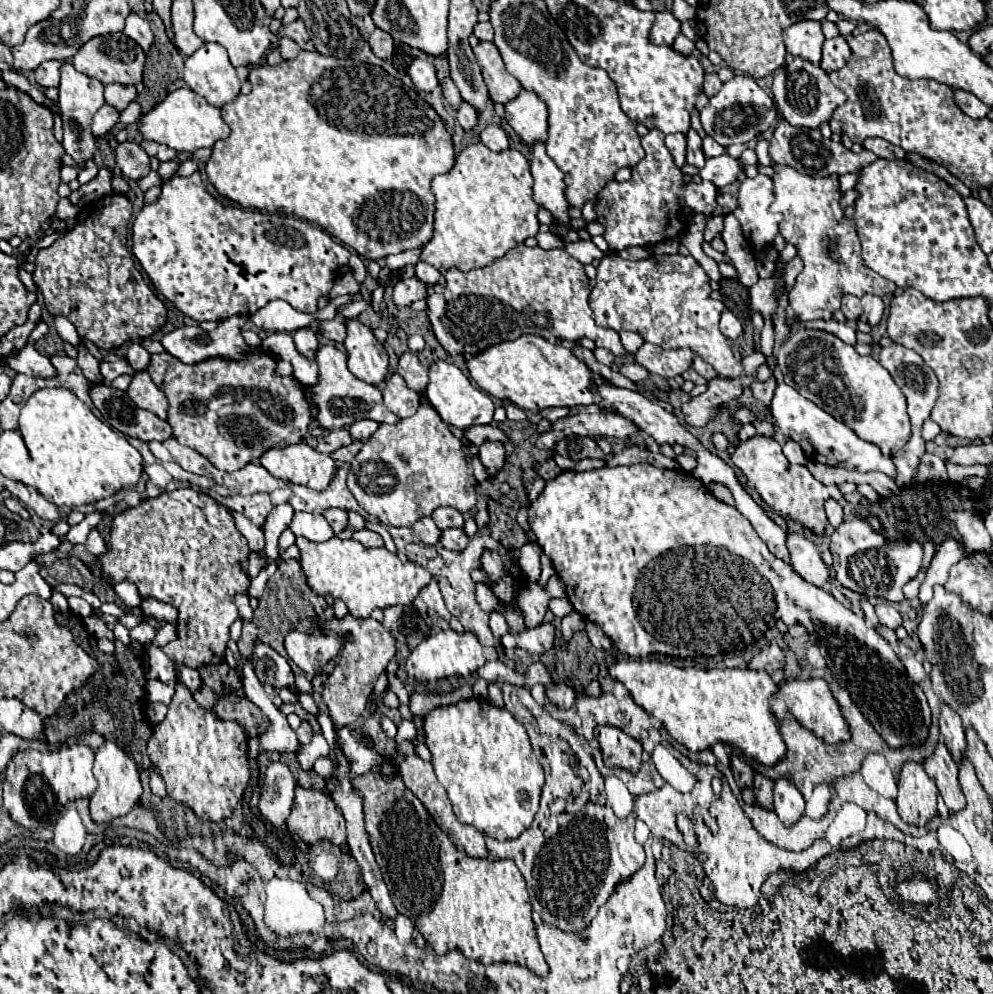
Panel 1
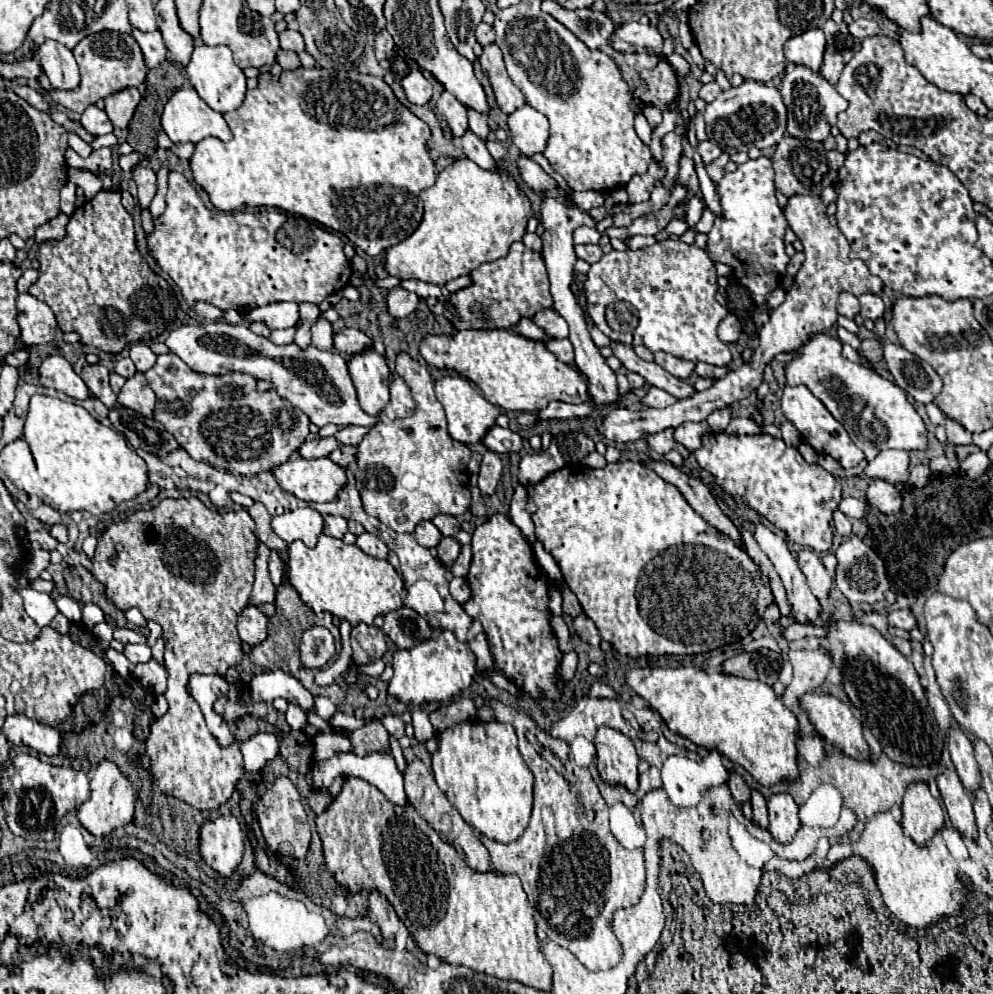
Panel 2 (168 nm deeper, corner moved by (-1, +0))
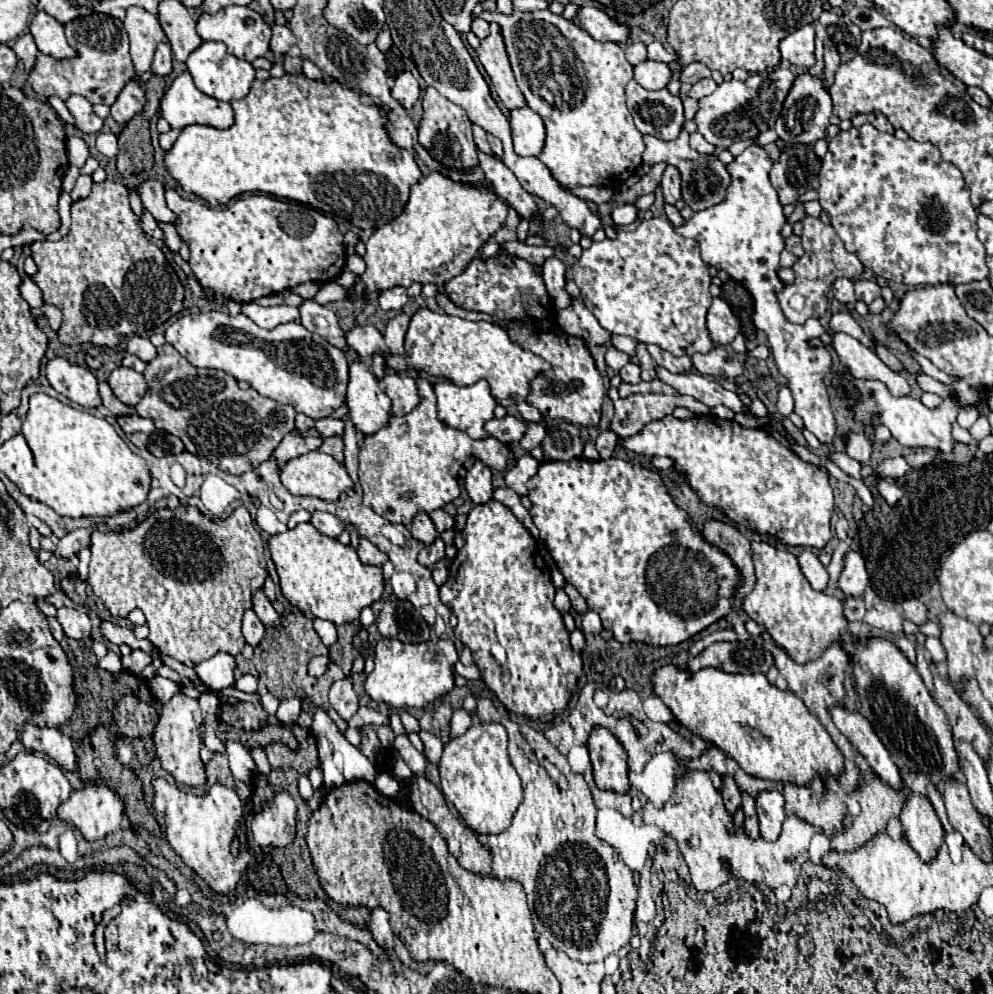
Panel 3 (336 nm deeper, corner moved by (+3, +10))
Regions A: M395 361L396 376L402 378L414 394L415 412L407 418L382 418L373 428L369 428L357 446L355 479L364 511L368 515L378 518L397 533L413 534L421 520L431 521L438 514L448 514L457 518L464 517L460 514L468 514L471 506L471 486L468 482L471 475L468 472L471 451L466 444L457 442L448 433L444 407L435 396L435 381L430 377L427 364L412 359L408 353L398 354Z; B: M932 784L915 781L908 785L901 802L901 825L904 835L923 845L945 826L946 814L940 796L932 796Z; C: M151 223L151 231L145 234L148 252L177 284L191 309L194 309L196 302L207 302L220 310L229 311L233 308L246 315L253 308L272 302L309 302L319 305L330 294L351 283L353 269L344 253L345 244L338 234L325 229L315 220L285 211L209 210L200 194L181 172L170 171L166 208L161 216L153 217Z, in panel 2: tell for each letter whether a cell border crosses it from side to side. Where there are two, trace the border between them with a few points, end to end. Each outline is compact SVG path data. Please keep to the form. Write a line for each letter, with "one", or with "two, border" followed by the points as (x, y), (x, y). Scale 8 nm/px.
A: one
B: one
C: one

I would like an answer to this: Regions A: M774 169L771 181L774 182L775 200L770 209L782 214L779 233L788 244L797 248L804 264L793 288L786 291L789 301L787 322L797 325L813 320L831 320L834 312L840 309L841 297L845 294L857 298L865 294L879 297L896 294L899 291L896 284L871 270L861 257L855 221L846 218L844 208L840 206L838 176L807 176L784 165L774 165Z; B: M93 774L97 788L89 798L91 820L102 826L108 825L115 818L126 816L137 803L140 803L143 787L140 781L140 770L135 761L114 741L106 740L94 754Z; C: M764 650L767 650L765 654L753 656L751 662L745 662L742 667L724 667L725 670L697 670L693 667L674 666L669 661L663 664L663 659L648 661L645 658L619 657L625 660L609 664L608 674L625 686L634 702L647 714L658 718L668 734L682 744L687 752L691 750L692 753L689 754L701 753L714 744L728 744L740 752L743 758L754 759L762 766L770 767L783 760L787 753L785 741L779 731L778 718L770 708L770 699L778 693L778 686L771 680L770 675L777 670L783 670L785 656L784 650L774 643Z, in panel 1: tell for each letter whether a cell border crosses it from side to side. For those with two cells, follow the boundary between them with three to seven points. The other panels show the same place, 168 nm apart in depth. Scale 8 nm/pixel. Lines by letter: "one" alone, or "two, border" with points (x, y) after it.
A: one
B: one
C: two, border (744, 664), (748, 669), (766, 671), (770, 674)

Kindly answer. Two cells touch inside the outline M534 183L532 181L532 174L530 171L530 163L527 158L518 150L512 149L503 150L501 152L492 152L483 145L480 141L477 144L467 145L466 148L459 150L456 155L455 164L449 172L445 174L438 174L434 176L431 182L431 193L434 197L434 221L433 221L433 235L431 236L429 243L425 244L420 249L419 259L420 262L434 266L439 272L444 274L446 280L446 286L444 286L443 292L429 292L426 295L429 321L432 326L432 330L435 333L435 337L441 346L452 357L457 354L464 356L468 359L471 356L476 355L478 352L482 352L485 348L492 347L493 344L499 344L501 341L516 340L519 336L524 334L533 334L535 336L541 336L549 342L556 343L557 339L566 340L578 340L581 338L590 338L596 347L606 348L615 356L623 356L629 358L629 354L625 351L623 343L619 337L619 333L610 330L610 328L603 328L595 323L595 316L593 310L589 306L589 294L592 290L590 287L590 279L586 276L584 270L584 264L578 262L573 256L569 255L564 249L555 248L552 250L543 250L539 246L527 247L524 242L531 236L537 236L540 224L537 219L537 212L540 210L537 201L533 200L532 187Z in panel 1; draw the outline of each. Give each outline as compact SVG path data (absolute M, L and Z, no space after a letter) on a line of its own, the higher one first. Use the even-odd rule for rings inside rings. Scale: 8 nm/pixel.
M480 141L459 150L453 168L445 174L434 176L431 182L435 206L433 235L429 243L420 249L420 262L434 266L444 275L450 268L468 272L493 264L504 258L510 249L524 244L527 238L537 236L540 227L537 212L540 206L533 200L533 186L530 163L516 149L509 147L508 150L492 152Z
M519 244L491 265L468 272L450 268L444 278L443 292L426 295L426 313L437 341L452 357L460 354L468 359L493 344L533 334L553 343L557 339L590 338L596 347L629 358L619 333L595 323L589 306L592 287L584 264L564 249L543 250Z

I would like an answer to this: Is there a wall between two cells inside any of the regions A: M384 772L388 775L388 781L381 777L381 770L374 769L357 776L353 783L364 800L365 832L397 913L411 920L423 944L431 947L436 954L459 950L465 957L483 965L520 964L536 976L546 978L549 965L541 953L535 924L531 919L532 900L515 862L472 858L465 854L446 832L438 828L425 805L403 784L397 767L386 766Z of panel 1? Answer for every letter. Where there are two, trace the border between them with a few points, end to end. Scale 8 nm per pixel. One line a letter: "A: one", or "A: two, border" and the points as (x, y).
A: one

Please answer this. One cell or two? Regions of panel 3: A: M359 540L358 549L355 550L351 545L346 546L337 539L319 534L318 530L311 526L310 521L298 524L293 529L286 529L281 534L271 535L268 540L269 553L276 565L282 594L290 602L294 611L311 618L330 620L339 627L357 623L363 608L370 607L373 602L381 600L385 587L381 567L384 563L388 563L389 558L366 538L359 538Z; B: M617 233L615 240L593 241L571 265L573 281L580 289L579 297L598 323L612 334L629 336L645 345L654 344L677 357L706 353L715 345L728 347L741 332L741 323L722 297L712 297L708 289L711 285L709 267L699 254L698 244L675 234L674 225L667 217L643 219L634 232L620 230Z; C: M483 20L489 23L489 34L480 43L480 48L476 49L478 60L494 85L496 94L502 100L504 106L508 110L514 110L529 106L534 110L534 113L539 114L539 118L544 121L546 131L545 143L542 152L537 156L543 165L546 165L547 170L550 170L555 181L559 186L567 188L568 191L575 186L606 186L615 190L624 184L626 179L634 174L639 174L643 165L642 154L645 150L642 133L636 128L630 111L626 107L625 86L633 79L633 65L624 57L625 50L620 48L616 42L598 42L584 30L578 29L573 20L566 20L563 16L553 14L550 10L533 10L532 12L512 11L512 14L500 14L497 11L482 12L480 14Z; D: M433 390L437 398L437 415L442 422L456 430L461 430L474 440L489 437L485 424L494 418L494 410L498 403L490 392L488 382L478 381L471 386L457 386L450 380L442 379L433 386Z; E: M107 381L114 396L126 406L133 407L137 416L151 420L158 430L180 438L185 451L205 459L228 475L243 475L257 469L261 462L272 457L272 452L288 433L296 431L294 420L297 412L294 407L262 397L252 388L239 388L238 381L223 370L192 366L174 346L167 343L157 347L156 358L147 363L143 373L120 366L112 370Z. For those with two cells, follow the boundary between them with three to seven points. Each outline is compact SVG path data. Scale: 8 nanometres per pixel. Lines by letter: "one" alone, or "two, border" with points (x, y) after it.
A: two, border (357, 550), (357, 557), (363, 563), (380, 567)
B: two, border (712, 297), (706, 311), (705, 325), (710, 339), (715, 344)
C: two, border (489, 23), (495, 21), (500, 28), (515, 82), (527, 105)
D: one
E: two, border (143, 373), (147, 387), (143, 396), (133, 407)

